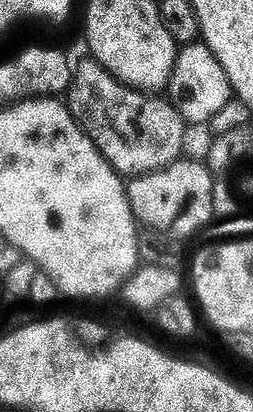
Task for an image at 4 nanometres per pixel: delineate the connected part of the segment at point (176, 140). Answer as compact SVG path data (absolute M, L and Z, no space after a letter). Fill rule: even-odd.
M86 59L79 65L79 74L67 94L67 104L73 118L80 123L81 130L95 143L95 147L105 156L108 165L122 178L132 179L165 169L168 165L182 160L185 153L187 123L173 104L165 99L160 101L159 98L160 96L143 93L140 89L124 85L113 78L102 65L92 59Z

